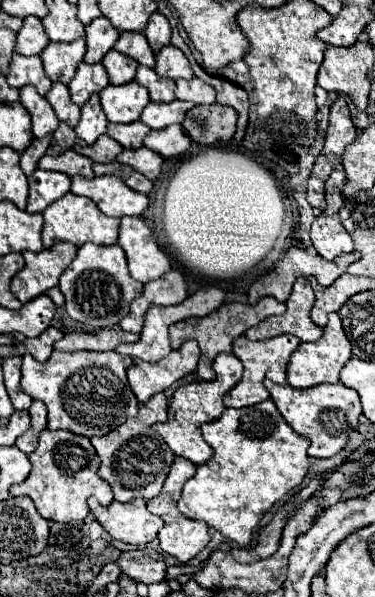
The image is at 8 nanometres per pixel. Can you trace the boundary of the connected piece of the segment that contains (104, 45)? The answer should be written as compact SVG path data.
M105 17L93 19L89 25L85 25L85 43L87 43L87 53L85 53L85 63L99 63L101 57L113 49L115 41L119 39L119 31L107 21Z

